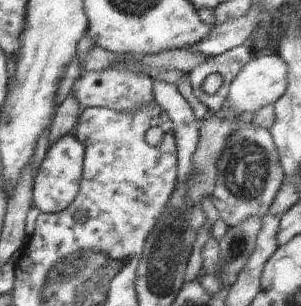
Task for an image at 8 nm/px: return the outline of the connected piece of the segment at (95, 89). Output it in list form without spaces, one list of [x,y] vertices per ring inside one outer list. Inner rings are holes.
[[[116,67],[82,73],[76,79],[72,91],[82,109],[99,106],[116,112],[130,111],[142,109],[144,105],[152,105],[154,101],[153,79],[148,74],[134,73]]]

